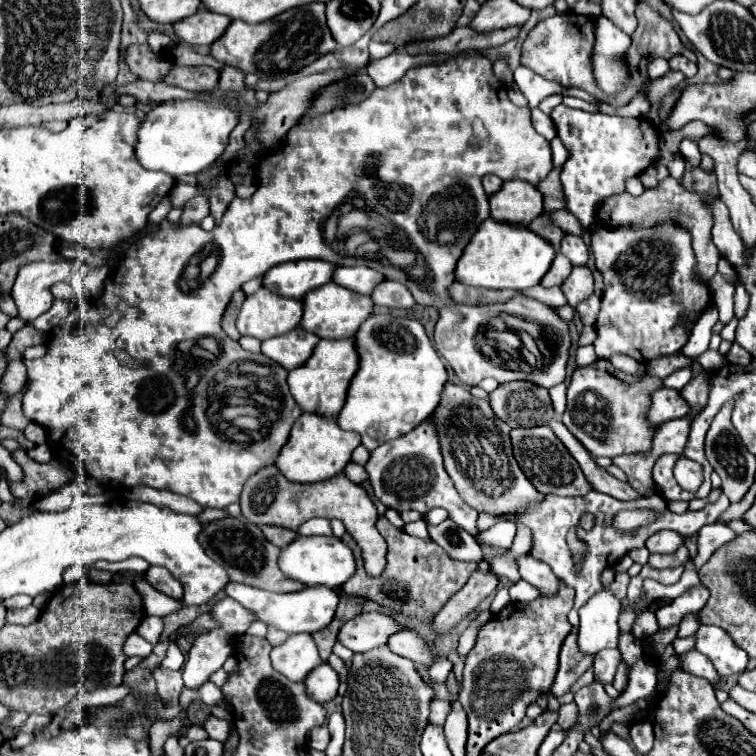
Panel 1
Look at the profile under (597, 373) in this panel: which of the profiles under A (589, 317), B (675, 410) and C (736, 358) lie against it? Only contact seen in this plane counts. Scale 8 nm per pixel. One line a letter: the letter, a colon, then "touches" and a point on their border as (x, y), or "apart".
A: apart
B: touches (649, 407)
C: apart

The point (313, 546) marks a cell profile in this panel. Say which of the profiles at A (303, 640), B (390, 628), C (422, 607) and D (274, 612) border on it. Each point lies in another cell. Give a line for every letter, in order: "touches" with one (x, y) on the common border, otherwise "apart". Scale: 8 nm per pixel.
A: apart
B: apart
C: touches (353, 573)
D: touches (319, 584)

